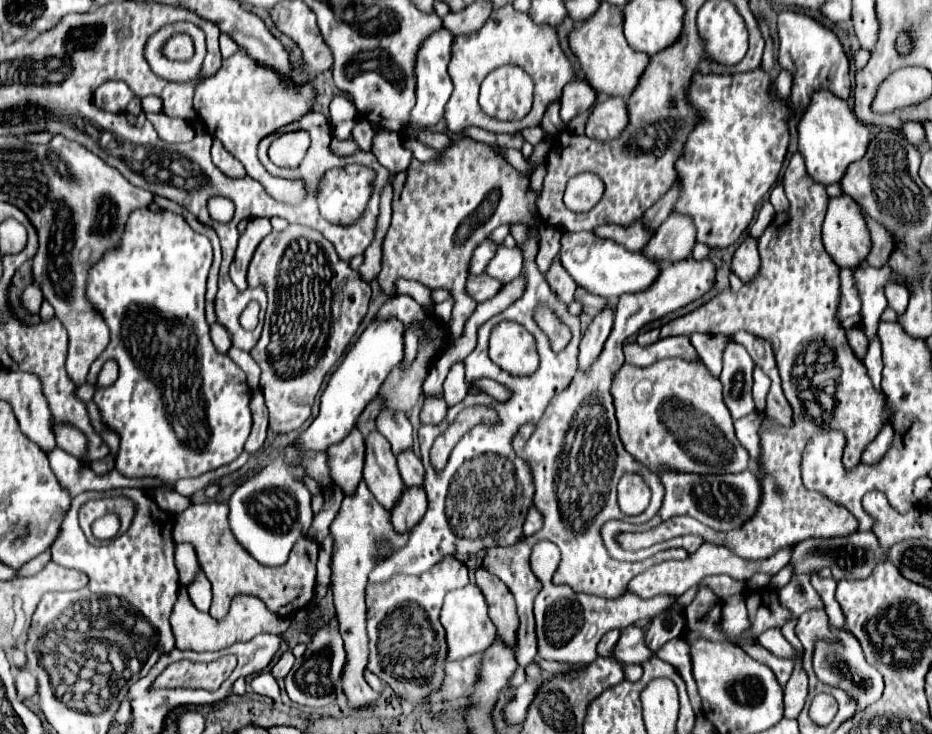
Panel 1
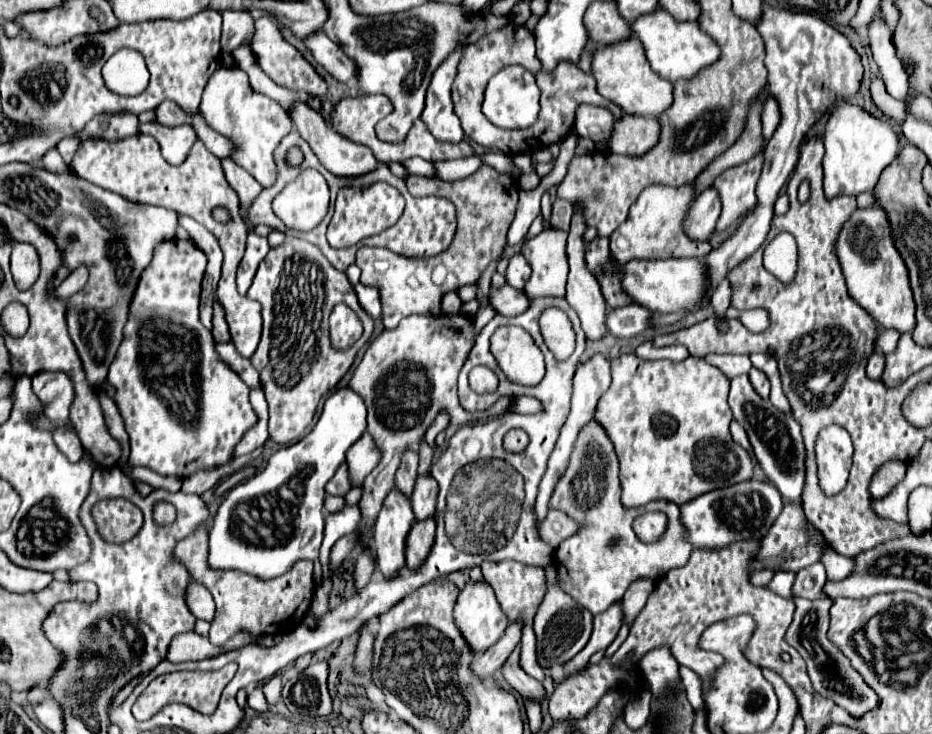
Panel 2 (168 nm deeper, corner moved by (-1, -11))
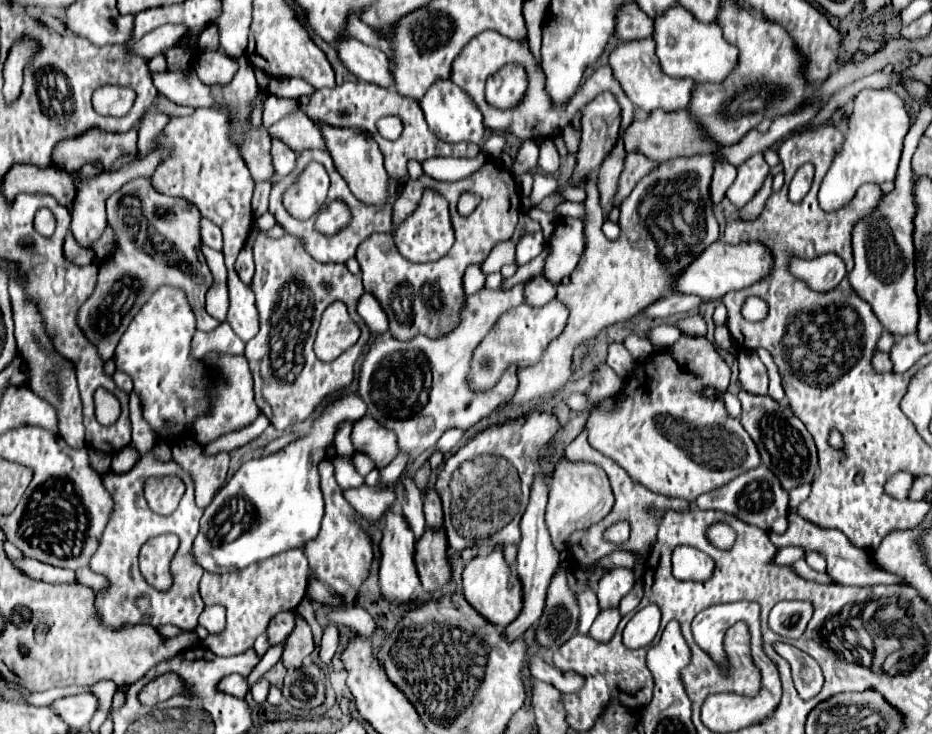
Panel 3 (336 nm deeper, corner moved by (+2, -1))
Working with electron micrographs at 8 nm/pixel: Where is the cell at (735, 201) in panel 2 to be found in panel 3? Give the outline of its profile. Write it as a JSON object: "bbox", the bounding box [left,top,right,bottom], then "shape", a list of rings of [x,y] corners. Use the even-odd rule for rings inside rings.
{"bbox":[727,154,769,206],"shape":[[[763,154],[751,156],[747,162],[743,162],[737,168],[737,178],[727,190],[727,198],[737,206],[745,206],[751,196],[755,196],[759,184],[763,184],[763,178],[769,174],[769,166],[763,160]]]}

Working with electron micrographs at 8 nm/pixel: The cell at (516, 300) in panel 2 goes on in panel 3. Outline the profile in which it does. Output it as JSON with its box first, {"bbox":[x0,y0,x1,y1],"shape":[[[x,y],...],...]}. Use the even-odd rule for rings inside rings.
{"bbox":[523,276,557,306],"shape":[[[535,276],[535,278],[531,278],[527,282],[523,294],[525,294],[525,304],[529,304],[529,306],[543,306],[551,298],[555,298],[557,290],[543,276]]]}

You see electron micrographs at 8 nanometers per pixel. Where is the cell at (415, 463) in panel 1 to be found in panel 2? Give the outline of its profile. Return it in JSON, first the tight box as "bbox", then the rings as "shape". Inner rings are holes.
{"bbox":[412,476,438,520],"shape":[[[418,476],[412,492],[412,508],[416,520],[426,520],[434,516],[436,496],[438,496],[438,482],[432,476]]]}

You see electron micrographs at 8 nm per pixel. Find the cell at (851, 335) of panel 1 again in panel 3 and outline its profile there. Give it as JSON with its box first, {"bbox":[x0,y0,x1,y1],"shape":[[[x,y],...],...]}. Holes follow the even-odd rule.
{"bbox":[871,350,893,372],"shape":[[[879,350],[875,352],[871,364],[873,364],[873,368],[875,368],[877,372],[891,372],[891,370],[893,370],[893,364],[891,364],[891,360],[889,360],[889,354],[879,352]]]}

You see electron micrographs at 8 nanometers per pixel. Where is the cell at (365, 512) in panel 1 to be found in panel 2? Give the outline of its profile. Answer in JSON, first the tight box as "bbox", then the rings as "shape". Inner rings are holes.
{"bbox":[350,314,514,544],"shape":[[[466,314],[454,316],[408,316],[394,330],[384,330],[368,346],[362,362],[358,364],[350,388],[362,396],[368,408],[368,432],[382,450],[380,464],[366,476],[362,484],[362,522],[358,532],[362,544],[368,544],[372,524],[382,508],[386,494],[394,486],[394,474],[400,466],[404,452],[410,448],[420,452],[420,442],[424,440],[426,428],[434,422],[438,412],[450,414],[450,424],[464,426],[474,424],[492,416],[502,416],[512,406],[514,398],[500,398],[490,410],[482,414],[466,412],[458,404],[456,396],[456,378],[462,370],[472,346],[474,346],[474,318]]]}

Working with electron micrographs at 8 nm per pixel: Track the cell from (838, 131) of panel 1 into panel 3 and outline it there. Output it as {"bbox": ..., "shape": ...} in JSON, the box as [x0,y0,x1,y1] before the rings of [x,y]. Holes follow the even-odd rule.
{"bbox":[819,88,911,212],"shape":[[[883,88],[883,90],[861,90],[855,100],[851,112],[845,116],[845,142],[837,150],[819,190],[819,206],[827,212],[845,206],[857,192],[857,188],[865,182],[881,184],[885,180],[895,180],[897,164],[901,158],[903,138],[909,132],[911,120],[903,106],[903,100]]]}

